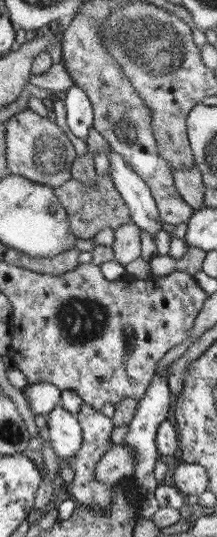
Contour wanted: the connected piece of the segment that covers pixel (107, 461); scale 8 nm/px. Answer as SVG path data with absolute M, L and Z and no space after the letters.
M122 442L110 448L100 458L96 466L96 478L106 484L114 484L118 480L132 478L134 470L136 470L136 448L130 446L128 442Z

